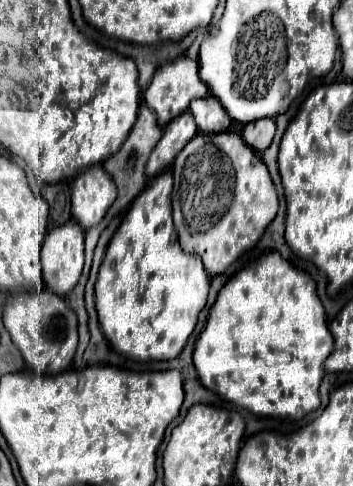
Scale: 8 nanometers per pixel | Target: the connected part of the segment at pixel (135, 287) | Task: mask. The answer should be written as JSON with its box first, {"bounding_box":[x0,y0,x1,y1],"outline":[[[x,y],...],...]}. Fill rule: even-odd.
{"bounding_box":[96,169,210,361],"outline":[[[166,169],[150,179],[148,187],[132,201],[128,215],[114,233],[96,281],[96,311],[100,329],[108,343],[122,355],[136,361],[174,359],[194,331],[200,309],[206,305],[210,275],[198,255],[186,255],[178,245],[178,233],[172,223],[172,171]]]}

